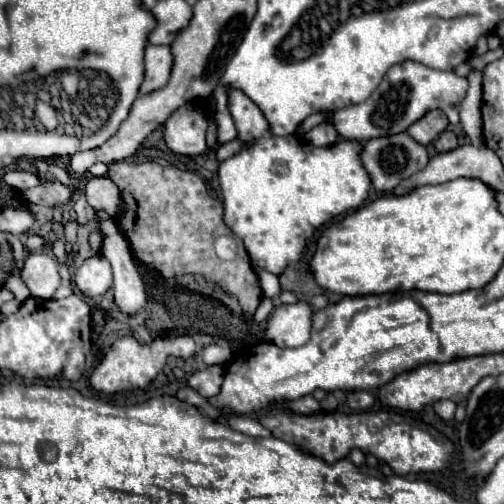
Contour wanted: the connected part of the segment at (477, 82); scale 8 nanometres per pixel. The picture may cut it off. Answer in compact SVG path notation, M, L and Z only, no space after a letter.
M472 71L468 77L468 93L460 105L460 123L476 147L484 147L482 139L482 73Z

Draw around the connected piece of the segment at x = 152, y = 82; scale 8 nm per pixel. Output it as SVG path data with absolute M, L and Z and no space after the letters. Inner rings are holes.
M148 45L146 47L146 57L144 57L144 67L146 67L146 77L140 87L142 95L148 95L152 91L162 89L172 71L172 51L170 45Z

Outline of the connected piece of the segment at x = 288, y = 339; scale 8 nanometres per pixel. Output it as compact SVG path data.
M308 301L280 305L268 319L266 337L278 347L300 347L310 341L314 307Z

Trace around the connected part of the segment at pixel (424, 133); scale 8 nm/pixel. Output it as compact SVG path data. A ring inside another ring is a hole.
M434 109L432 113L428 113L428 117L422 117L420 121L416 121L416 125L408 127L408 135L418 141L420 145L428 147L432 141L438 139L438 135L448 127L448 119L444 117L444 113L440 113L438 109Z

